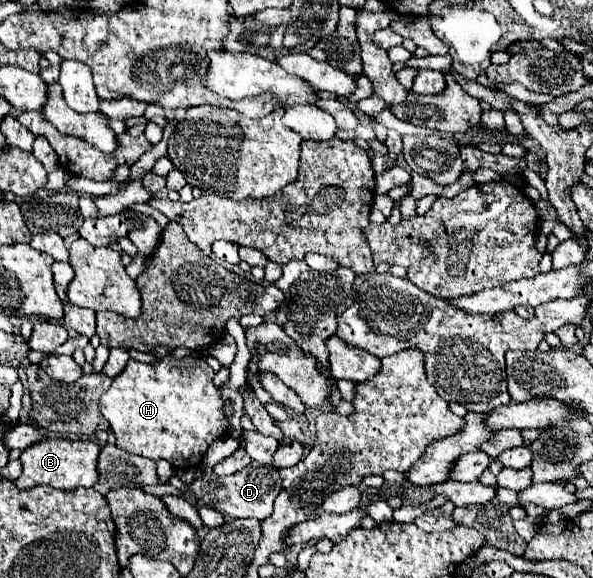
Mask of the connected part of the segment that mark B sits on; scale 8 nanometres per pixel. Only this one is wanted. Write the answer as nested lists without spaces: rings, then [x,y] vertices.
[[[42,439],[28,449],[22,451],[20,461],[24,471],[16,481],[18,489],[28,489],[34,485],[52,485],[58,489],[76,489],[76,487],[92,487],[98,481],[96,459],[100,447],[94,441],[68,441],[68,439]]]

